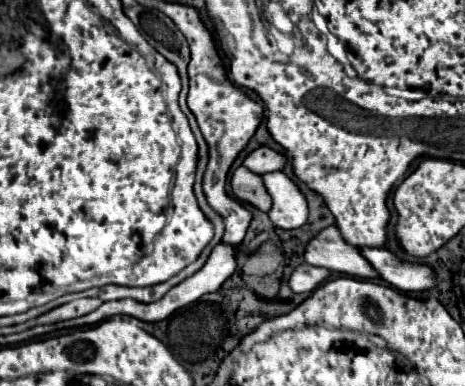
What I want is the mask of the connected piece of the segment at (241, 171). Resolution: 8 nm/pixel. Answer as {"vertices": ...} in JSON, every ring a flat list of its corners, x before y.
{"vertices":[[238,167,232,173,230,187,232,187,232,193,236,195,238,201,250,203,260,211,268,211,270,205,272,205,270,195,266,193,260,175,256,175,256,173,252,173,252,171,244,169,244,167]]}

